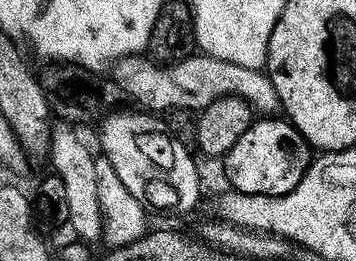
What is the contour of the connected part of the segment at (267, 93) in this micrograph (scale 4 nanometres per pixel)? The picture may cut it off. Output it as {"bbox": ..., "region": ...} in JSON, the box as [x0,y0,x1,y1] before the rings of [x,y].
{"bbox":[110,53,281,117],"region":[[[140,53],[128,55],[111,64],[110,77],[127,98],[129,95],[136,102],[133,104],[152,113],[171,112],[173,109],[196,113],[227,95],[237,95],[239,99],[244,99],[264,117],[275,116],[281,110],[278,93],[263,70],[234,65],[230,61],[222,61],[203,53],[192,53],[187,58],[167,65],[161,65]]]}

